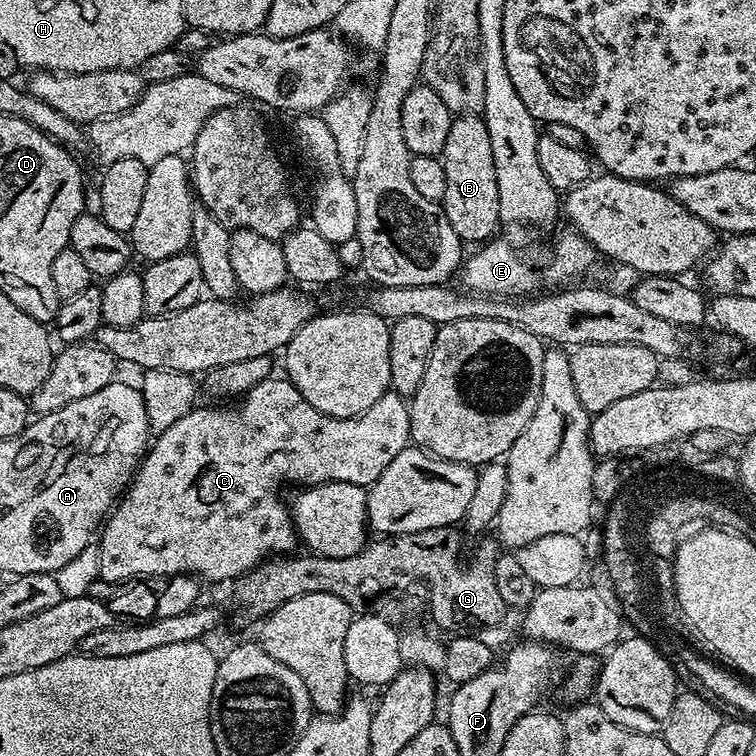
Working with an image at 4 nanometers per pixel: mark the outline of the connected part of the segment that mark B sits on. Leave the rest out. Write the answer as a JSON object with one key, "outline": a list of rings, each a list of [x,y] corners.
{"outline":[[[460,114],[450,126],[450,135],[442,153],[446,172],[445,196],[442,207],[454,234],[462,242],[487,242],[501,227],[498,214],[498,178],[494,178],[494,150],[490,150],[490,134],[483,119],[476,114]]]}

